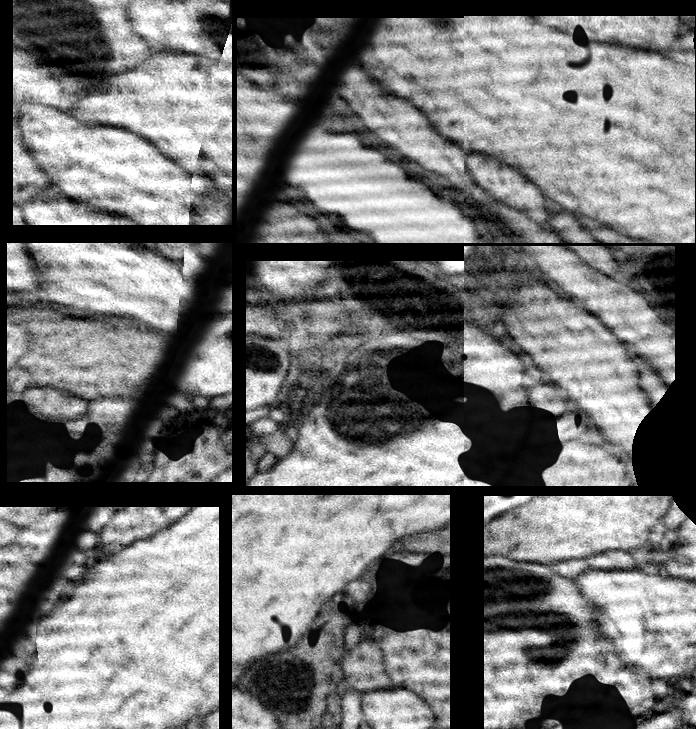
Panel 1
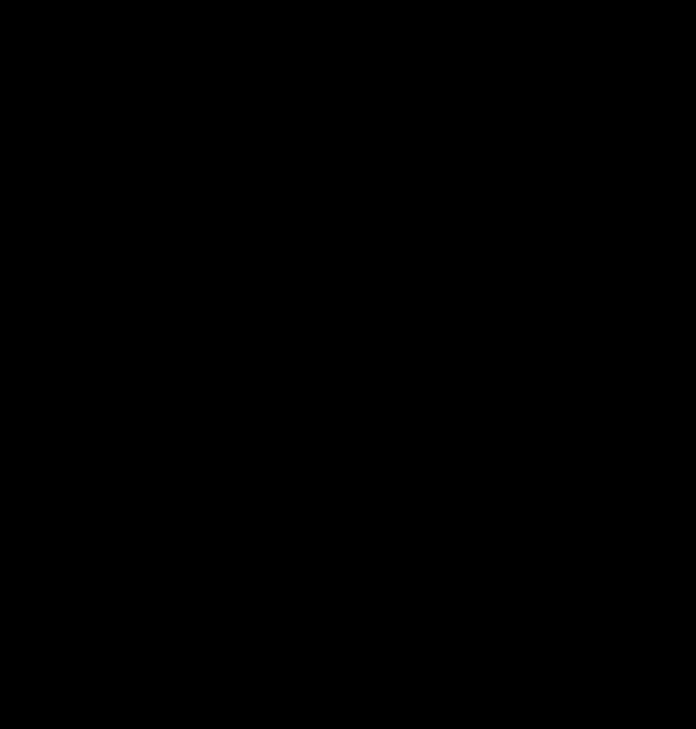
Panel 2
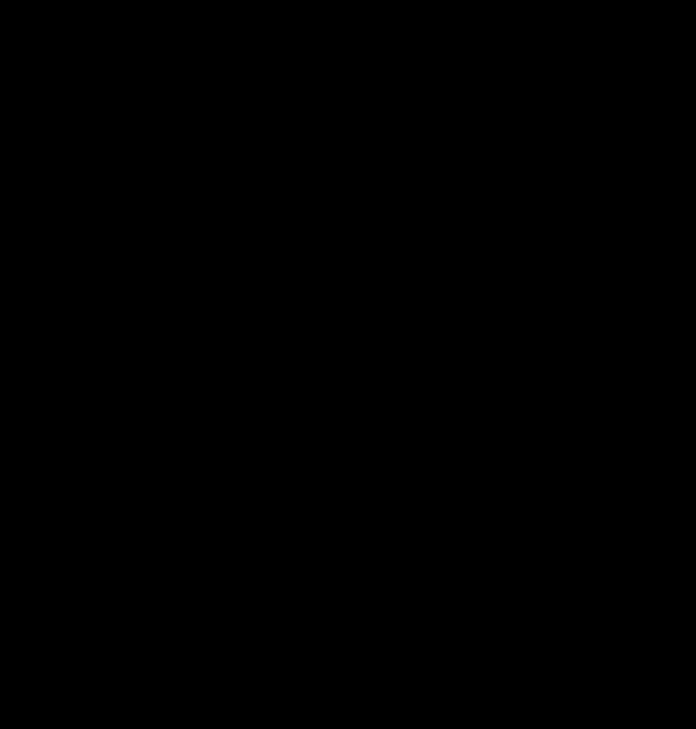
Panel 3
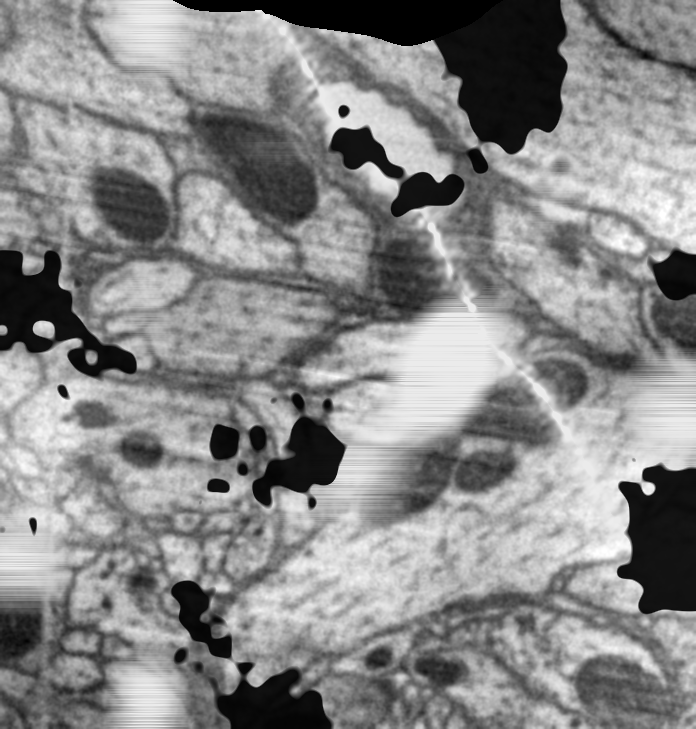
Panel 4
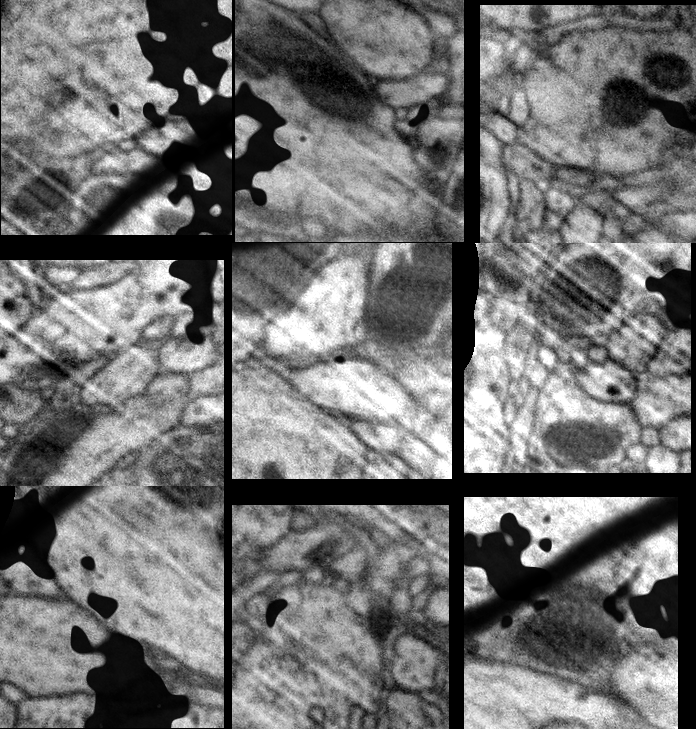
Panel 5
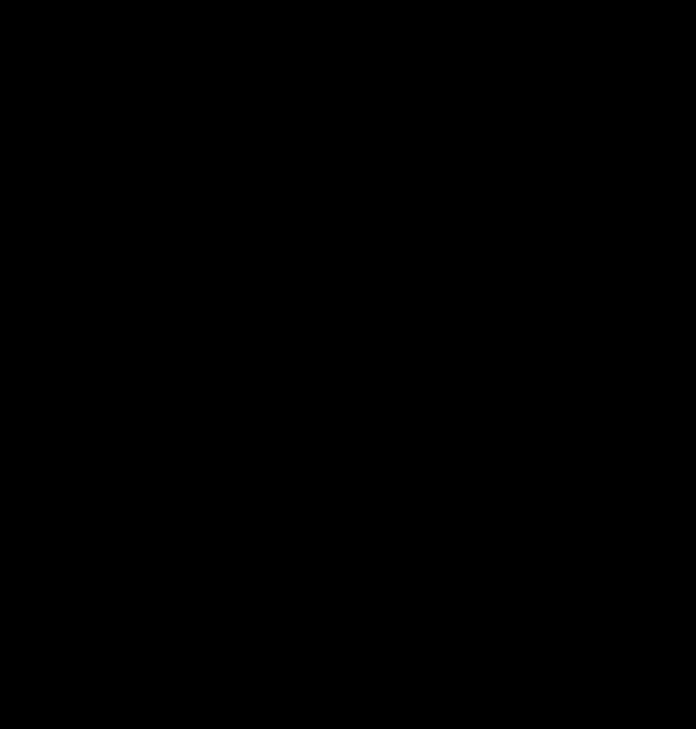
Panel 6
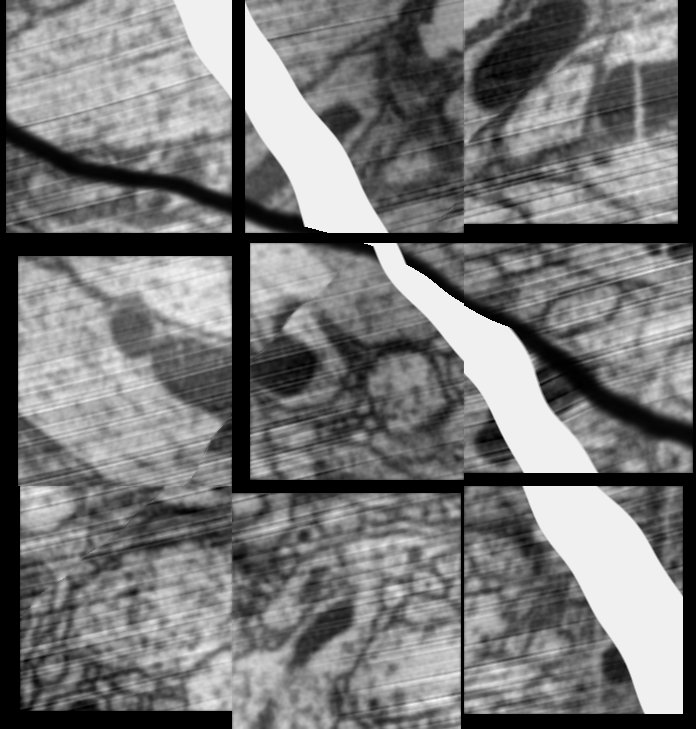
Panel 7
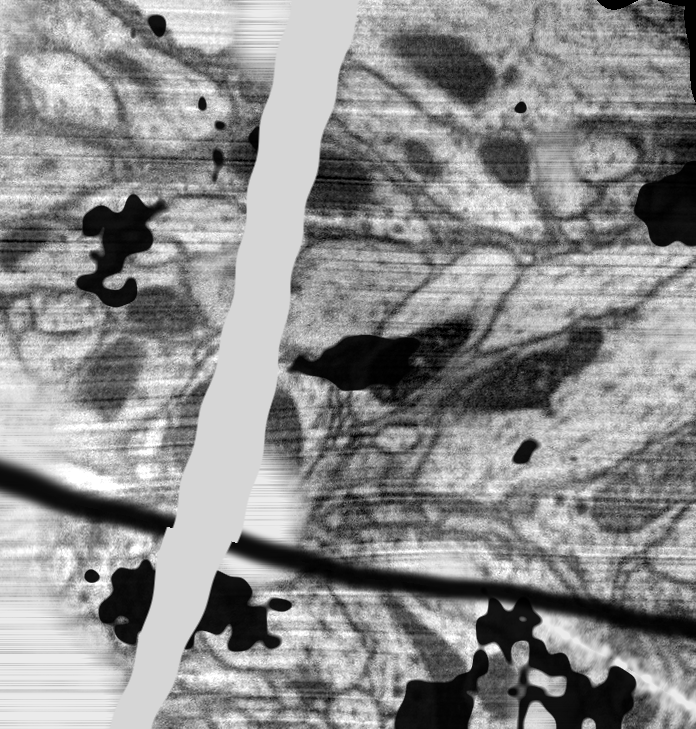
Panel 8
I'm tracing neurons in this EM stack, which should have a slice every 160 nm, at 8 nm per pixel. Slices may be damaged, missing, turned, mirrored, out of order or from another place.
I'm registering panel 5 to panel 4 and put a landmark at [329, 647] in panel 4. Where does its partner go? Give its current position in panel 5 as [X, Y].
[406, 544]

